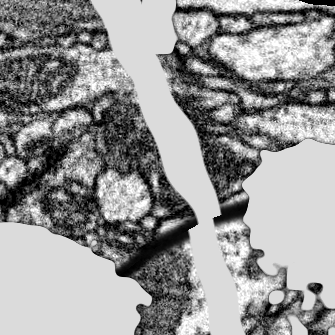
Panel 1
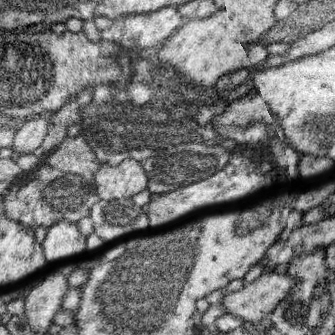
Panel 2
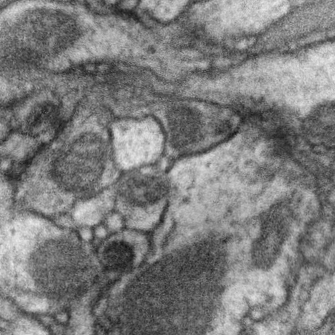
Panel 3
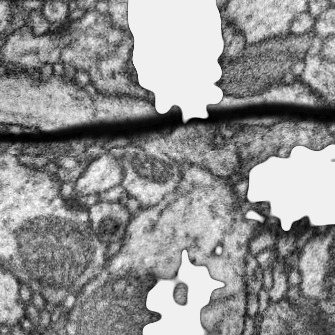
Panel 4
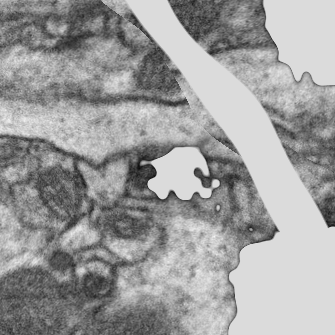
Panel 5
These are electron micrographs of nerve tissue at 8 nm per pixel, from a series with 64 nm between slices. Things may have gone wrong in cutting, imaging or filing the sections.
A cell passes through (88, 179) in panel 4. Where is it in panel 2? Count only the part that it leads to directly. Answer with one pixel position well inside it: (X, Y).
(61, 243)

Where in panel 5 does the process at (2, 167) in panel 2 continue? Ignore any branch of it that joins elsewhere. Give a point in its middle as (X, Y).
(14, 174)

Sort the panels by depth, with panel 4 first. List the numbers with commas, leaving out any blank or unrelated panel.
4, 5, 3, 1, 2

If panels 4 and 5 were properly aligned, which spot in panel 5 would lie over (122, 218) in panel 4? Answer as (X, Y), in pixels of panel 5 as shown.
(107, 273)

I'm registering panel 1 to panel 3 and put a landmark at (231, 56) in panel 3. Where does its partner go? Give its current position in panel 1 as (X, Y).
(264, 94)

